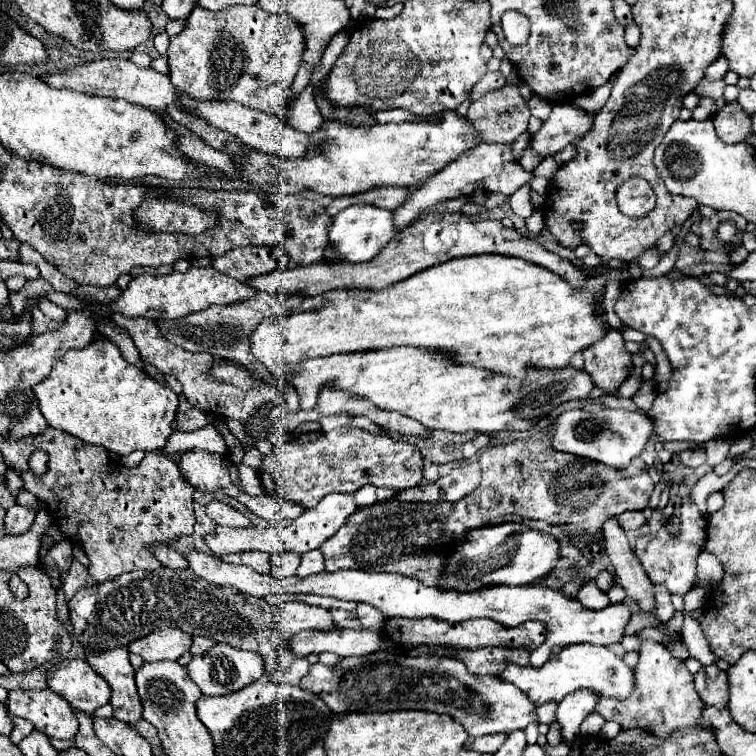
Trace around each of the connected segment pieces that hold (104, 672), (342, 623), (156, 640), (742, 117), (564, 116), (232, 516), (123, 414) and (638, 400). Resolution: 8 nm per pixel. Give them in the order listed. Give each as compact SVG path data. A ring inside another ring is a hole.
M125 649L93 653L93 657L87 655L87 663L111 685L109 705L113 707L113 717L125 723L139 721L141 701L135 687L135 669L129 663L129 653Z
M331 609L333 613L333 625L337 625L339 629L363 629L361 627L361 621L357 619L355 613L349 613L349 611L339 611L339 609Z
M161 629L141 641L133 641L133 645L129 645L129 653L141 655L147 663L163 659L177 661L191 649L191 643L193 637L181 629Z
M727 103L713 119L717 137L725 143L743 141L751 133L749 121L751 121L751 117L737 103Z
M555 103L549 119L529 139L529 149L537 151L539 157L553 157L563 151L569 143L579 143L585 133L593 127L593 117L575 109L573 105Z
M213 501L213 503L209 503L205 507L205 511L213 519L213 523L217 523L217 525L225 525L225 527L251 527L251 521L243 513L235 511L233 507L229 507L225 503Z
M107 339L91 341L85 349L69 349L61 359L55 361L49 377L45 377L39 385L33 385L31 389L37 397L43 417L51 427L61 429L85 443L101 445L117 455L129 455L135 449L161 451L173 431L171 423L175 419L175 411L179 405L179 399L171 387L161 385L157 379L129 365L121 357L117 345L113 345Z
M645 381L641 385L641 389L639 389L639 393L633 397L633 401L643 411L649 411L651 405L653 405L653 401L655 401L655 397L657 397L657 383L655 381Z

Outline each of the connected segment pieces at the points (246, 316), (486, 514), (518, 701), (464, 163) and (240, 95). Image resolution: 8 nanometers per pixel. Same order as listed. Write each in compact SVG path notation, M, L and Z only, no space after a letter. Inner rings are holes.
M257 293L253 299L247 299L243 303L233 305L213 305L201 313L191 313L189 317L181 317L181 321L157 321L159 331L169 341L175 341L175 345L181 345L187 351L195 353L209 353L215 357L237 357L237 361L253 361L261 373L267 369L249 353L249 333L255 329L257 321L283 315L291 311L293 307L299 307L303 297L289 297L279 299L267 293Z
M543 431L529 439L485 449L479 457L479 465L483 471L479 487L461 501L409 505L385 501L357 509L357 513L321 545L325 571L387 571L435 587L443 573L443 553L451 551L451 543L457 543L465 531L489 525L491 519L505 515L545 519L549 525L571 525L571 545L583 551L587 545L597 543L607 519L625 511L643 511L655 487L641 457L633 459L629 467L611 469L595 461L585 461L583 457L569 457L567 453L545 449Z
M377 651L365 657L345 657L335 667L315 663L311 665L309 677L301 681L301 687L317 693L337 715L347 711L381 711L383 703L385 711L425 709L439 715L449 713L469 729L471 737L499 731L511 733L537 721L537 707L529 705L529 699L521 689L501 677L479 677L473 673L469 677L469 671L461 661L439 655L407 657Z
M479 143L475 149L461 153L457 159L453 159L441 173L437 173L435 177L431 177L427 183L423 183L413 195L411 199L401 205L395 211L395 221L397 221L397 233L405 227L409 227L413 221L417 221L419 217L423 217L427 213L427 209L431 209L433 205L439 205L445 199L453 199L453 197L463 197L463 195L471 195L475 191L485 191L485 193L503 193L503 195L513 195L521 185L529 185L533 175L527 173L523 167L513 165L511 161L511 151L513 145L511 143Z
M197 5L189 15L185 29L175 39L171 39L167 49L171 69L169 77L175 89L195 101L239 101L245 107L259 109L283 119L287 113L289 87L297 75L297 69L301 67L303 47L305 41L301 41L301 29L297 29L295 21L285 17L285 11L269 15L257 5L235 5L213 13Z

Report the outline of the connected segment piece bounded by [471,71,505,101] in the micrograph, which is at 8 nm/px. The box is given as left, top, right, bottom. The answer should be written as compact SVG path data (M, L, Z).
M497 71L497 73L487 73L475 87L473 87L473 93L471 93L471 101L477 101L479 97L483 97L485 93L489 91L495 91L499 87L505 85L505 77Z

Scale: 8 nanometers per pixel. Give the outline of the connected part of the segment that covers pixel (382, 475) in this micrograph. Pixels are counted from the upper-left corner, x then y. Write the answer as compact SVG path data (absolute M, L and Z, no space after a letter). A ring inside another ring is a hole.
M341 427L333 429L329 433L317 431L317 433L303 433L279 447L273 449L271 455L263 459L263 465L259 467L261 481L267 487L267 495L281 497L287 501L301 501L305 509L311 509L329 493L355 493L363 485L375 485L375 487L391 487L395 491L415 487L423 479L423 459L415 445L409 445L405 441L397 441L389 435L373 435L357 427ZM271 485L277 485L277 489L271 489Z

